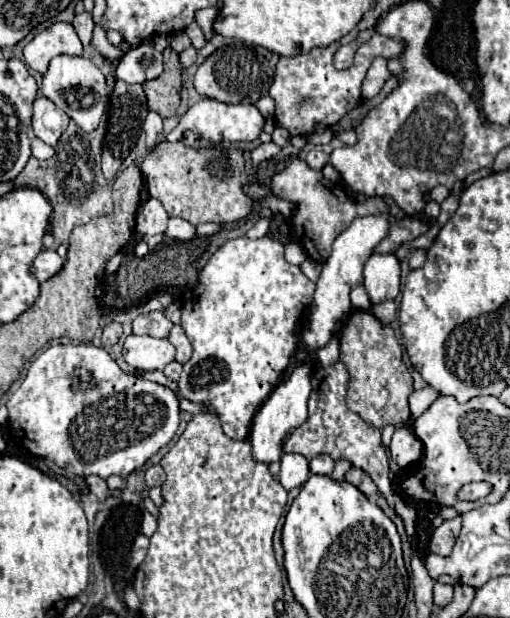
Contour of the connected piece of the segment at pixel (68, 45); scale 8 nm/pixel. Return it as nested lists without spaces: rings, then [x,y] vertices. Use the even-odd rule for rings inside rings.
[[[51,23],[47,29],[33,35],[33,39],[23,47],[25,63],[37,71],[45,73],[49,61],[57,55],[81,55],[83,47],[75,33],[75,29],[69,23]]]

